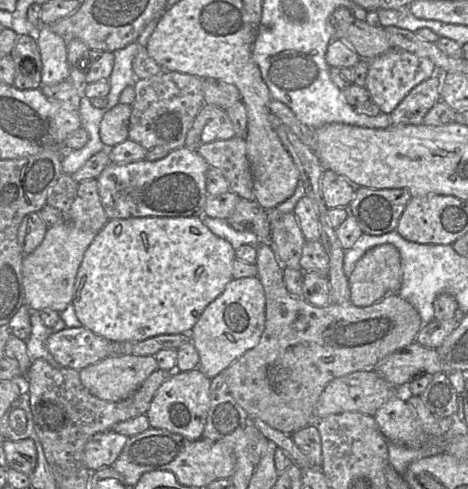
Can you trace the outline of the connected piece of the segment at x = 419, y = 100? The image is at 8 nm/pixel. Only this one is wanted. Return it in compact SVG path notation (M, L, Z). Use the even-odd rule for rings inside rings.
M431 76L414 87L390 113L392 125L419 125L440 100L441 77Z

